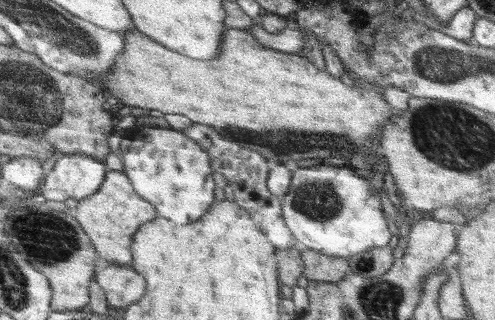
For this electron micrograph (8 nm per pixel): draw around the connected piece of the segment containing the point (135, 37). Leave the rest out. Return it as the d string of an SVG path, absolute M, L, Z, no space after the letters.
M133 28L124 36L127 40L126 52L117 58L117 64L111 66L113 70L101 78L101 83L111 100L122 101L132 107L159 110L165 114L184 114L199 124L212 126L220 132L221 137L237 141L242 147L257 151L271 164L289 165L291 161L307 158L324 159L341 154L345 156L351 154L349 150L352 150L345 146L350 144L353 146L355 142L359 146L371 146L371 134L373 134L373 146L377 146L379 150L381 126L390 122L391 118L399 116L401 112L393 109L385 101L379 89L370 85L363 88L345 85L327 69L320 70L299 53L286 54L262 46L253 37L251 30L230 28L223 37L219 55L211 60L209 58L199 60L179 54L150 38L141 30Z

